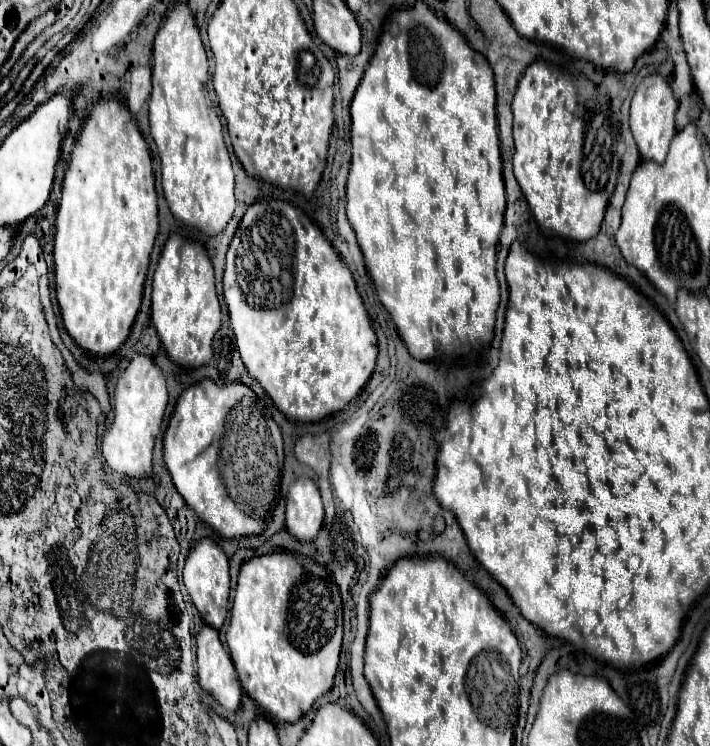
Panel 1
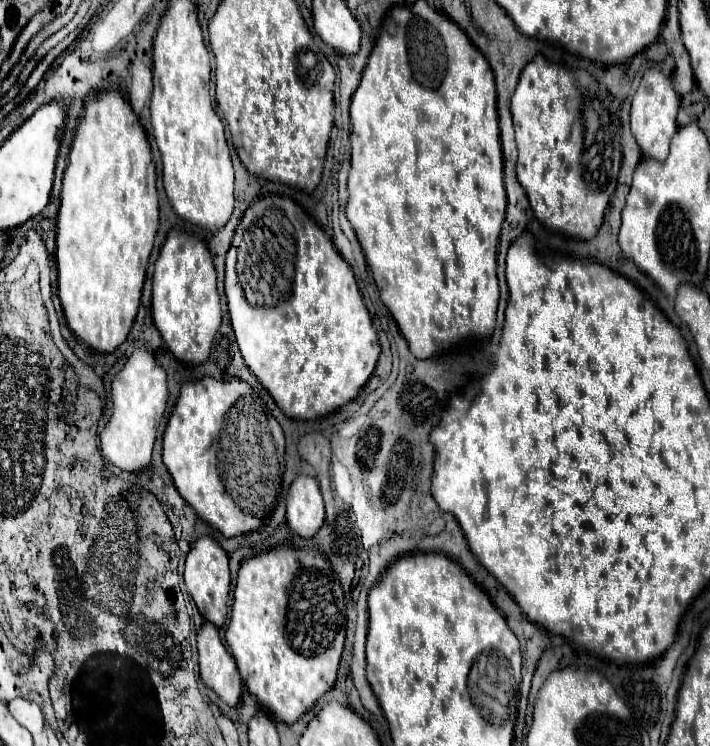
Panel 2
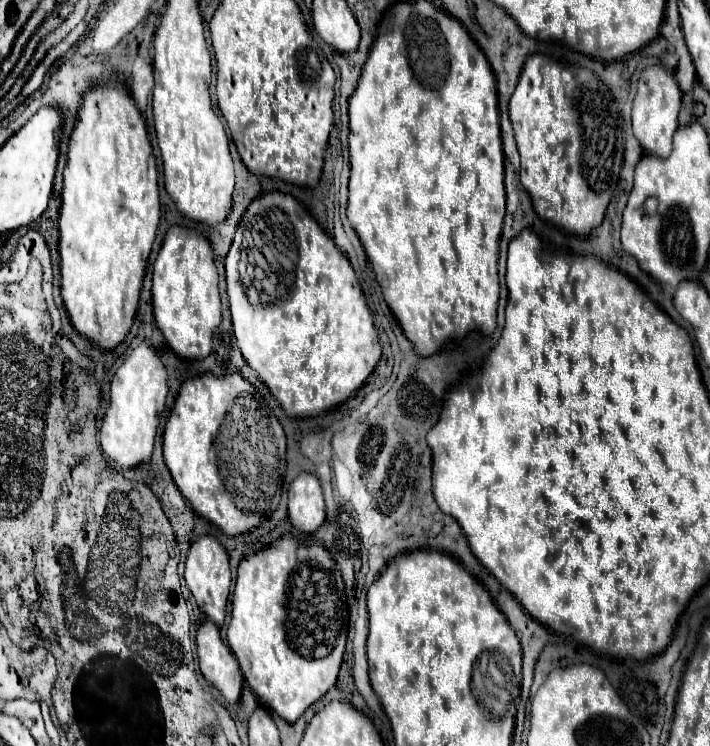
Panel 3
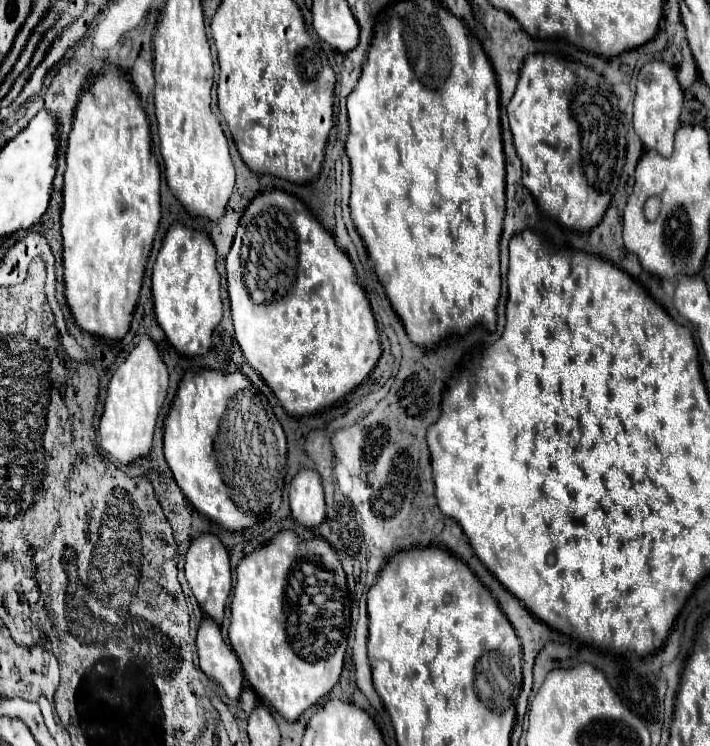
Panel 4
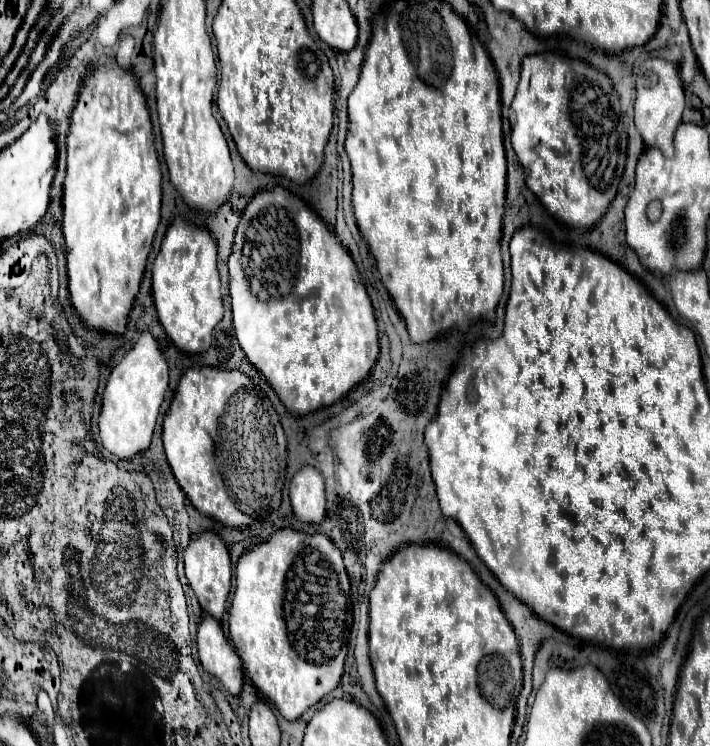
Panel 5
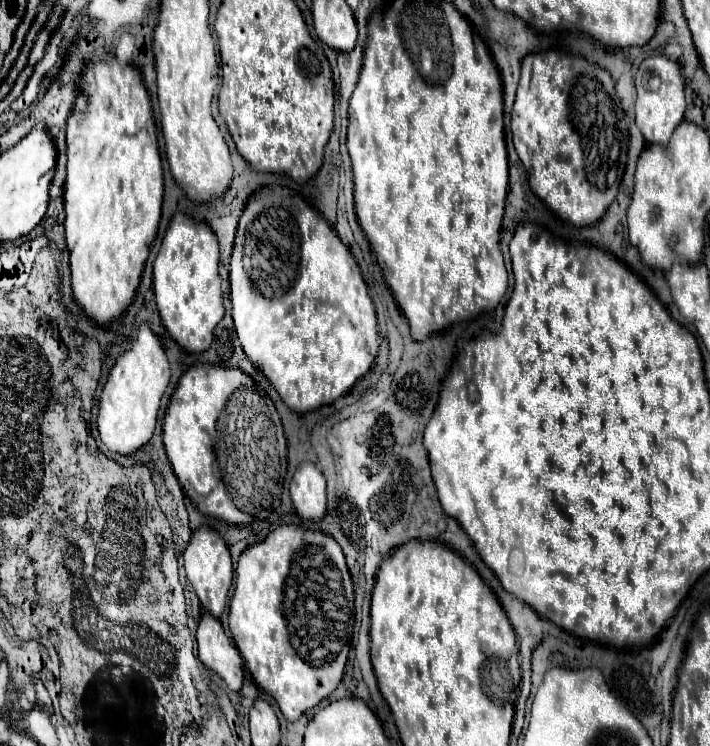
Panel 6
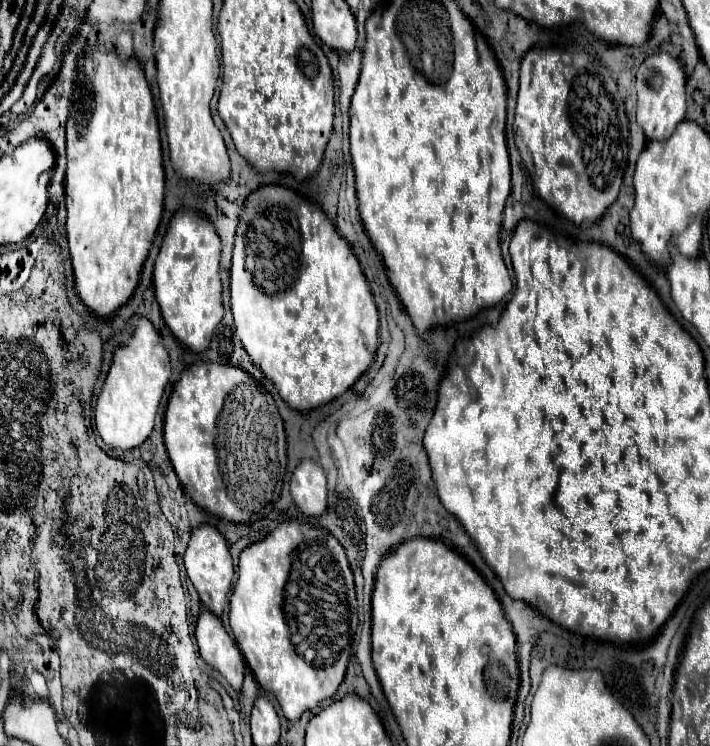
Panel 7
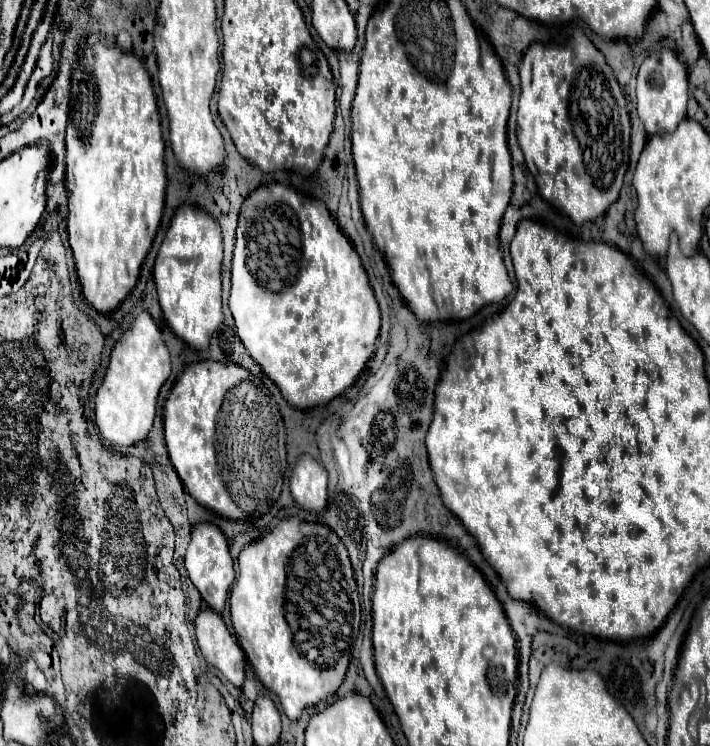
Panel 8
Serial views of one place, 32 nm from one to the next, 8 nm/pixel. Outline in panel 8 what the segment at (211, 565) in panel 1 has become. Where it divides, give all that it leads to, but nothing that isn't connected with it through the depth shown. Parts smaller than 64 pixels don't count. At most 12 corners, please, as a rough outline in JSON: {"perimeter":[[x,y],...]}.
{"perimeter":[[194,526],[184,564],[206,606],[220,614],[234,582],[218,526]]}

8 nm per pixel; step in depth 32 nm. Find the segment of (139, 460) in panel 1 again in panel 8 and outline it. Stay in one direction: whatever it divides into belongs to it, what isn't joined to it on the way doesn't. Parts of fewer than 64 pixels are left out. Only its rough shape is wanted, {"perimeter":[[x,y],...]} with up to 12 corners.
{"perimeter":[[148,312],[116,342],[96,394],[112,446],[142,442],[170,354]]}

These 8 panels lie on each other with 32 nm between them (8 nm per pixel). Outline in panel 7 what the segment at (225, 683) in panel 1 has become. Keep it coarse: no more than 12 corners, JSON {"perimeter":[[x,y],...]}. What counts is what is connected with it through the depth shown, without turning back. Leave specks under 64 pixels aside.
{"perimeter":[[208,610],[196,622],[200,658],[240,690],[244,658]]}

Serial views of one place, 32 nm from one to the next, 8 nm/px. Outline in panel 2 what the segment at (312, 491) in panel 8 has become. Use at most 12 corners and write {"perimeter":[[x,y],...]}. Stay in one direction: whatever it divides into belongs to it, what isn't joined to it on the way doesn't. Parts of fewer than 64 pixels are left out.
{"perimeter":[[298,476],[286,498],[286,522],[312,538],[324,502],[312,476]]}

